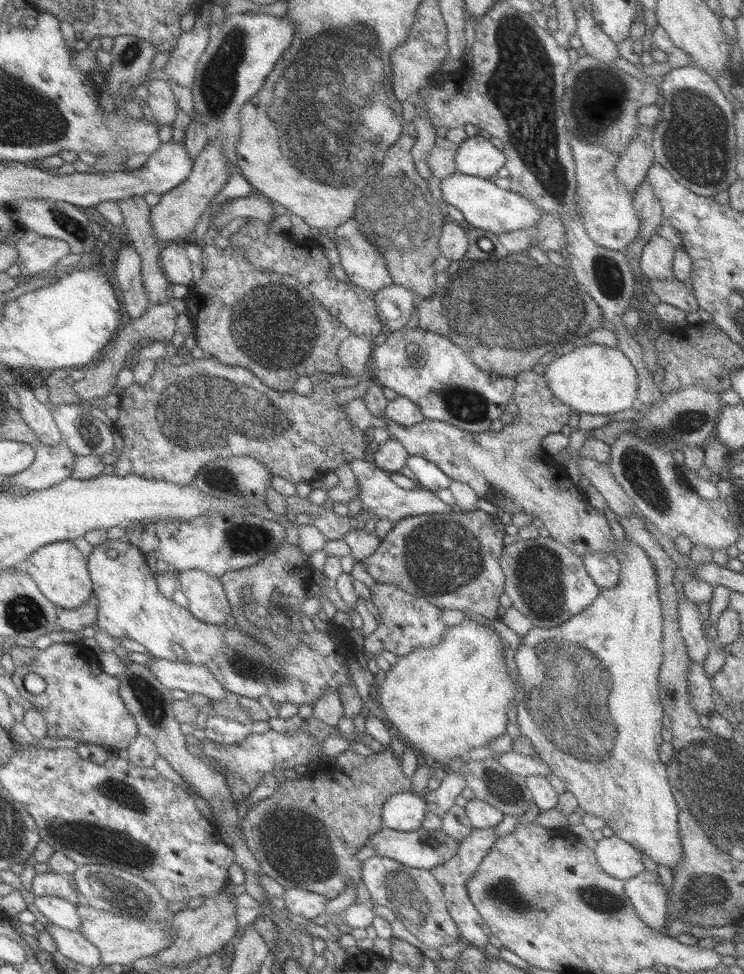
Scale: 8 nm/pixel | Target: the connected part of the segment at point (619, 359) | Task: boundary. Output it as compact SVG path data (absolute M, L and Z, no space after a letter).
M598 344L580 346L580 348L571 347L568 354L560 356L560 358L556 356L555 360L546 365L542 375L547 380L554 396L579 414L584 412L584 414L602 414L602 416L606 416L606 414L616 414L616 412L622 412L635 406L639 383L637 370L617 348L607 348Z

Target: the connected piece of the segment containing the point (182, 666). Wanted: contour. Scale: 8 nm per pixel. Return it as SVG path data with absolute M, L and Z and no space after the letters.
M152 659L151 664L149 671L168 690L201 694L210 701L222 701L228 697L228 690L205 666L168 659Z

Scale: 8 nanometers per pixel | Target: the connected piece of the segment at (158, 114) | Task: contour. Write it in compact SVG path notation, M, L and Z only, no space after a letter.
M148 79L146 85L148 87L146 102L156 124L171 125L179 107L170 84L164 79Z

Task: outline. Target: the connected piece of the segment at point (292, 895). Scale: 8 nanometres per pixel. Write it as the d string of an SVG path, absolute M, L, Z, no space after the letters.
M303 888L285 889L283 896L286 912L313 920L325 912L327 899Z

